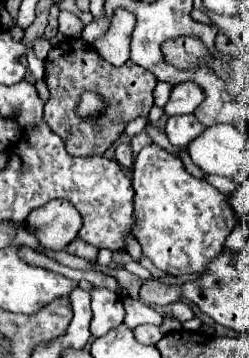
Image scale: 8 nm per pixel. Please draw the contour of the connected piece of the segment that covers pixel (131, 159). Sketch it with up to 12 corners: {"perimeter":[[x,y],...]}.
{"perimeter":[[121,143],[115,148],[115,160],[133,170],[135,156],[131,144]]}

